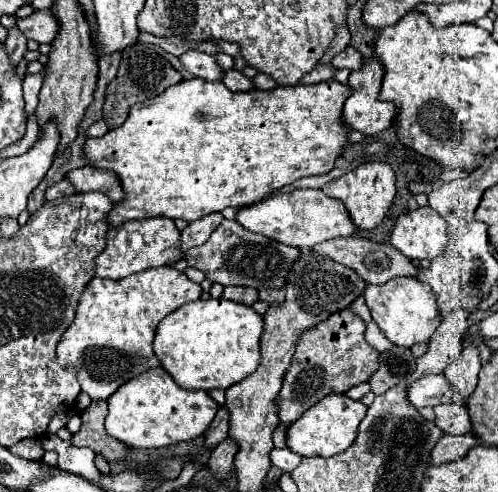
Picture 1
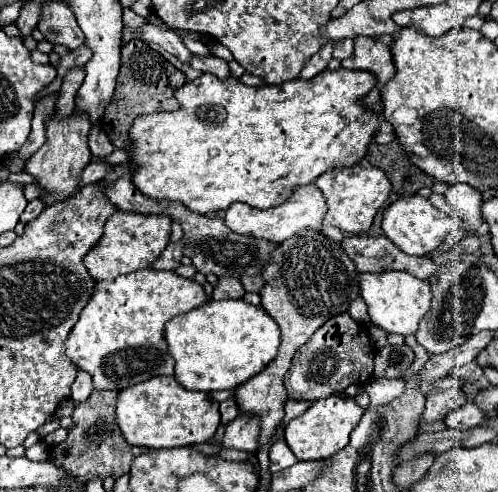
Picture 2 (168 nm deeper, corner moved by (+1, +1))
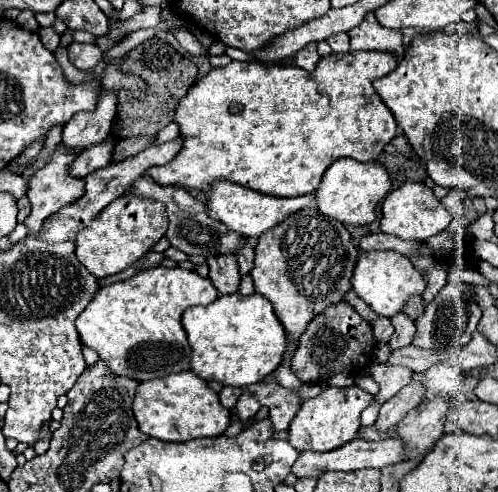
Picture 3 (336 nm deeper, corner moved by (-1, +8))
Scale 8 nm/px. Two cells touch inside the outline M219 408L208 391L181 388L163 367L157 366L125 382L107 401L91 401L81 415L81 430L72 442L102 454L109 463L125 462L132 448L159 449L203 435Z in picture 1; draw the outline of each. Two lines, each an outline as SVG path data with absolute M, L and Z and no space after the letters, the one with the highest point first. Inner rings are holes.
M157 366L128 380L107 399L105 430L130 449L153 449L194 440L211 425L218 403L205 390L186 390L178 386L163 367Z
M105 400L91 401L81 415L81 430L73 436L73 445L89 447L96 455L102 454L109 463L125 462L129 447L107 434L104 425L107 414L108 405Z

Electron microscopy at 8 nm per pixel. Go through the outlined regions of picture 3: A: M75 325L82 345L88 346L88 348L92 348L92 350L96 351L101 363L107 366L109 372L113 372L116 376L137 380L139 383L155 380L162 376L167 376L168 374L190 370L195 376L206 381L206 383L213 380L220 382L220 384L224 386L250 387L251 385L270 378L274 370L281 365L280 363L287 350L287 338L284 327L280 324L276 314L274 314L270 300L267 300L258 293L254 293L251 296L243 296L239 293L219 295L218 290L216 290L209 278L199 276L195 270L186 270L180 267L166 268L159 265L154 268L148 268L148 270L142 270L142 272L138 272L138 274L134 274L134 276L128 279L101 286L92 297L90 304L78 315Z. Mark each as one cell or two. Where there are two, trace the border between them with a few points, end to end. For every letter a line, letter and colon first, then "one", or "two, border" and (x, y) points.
A: two, border (219, 295), (206, 305), (188, 307), (180, 316), (190, 349), (189, 369)

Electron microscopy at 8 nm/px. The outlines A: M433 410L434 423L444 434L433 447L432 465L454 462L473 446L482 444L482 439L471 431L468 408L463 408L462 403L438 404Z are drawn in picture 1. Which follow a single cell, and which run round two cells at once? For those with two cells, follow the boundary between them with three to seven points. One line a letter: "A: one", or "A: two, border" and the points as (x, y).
A: two, border (470, 429), (464, 434), (444, 433)

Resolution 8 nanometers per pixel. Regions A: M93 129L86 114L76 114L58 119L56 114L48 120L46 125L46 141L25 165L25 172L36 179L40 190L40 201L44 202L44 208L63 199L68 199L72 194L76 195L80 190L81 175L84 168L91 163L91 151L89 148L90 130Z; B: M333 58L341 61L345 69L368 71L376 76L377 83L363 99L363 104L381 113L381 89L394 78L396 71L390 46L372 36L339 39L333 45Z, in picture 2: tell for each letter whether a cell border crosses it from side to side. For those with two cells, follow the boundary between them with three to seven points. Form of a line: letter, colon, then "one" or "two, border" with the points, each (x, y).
A: one
B: two, border (353, 38), (351, 55), (341, 62)

